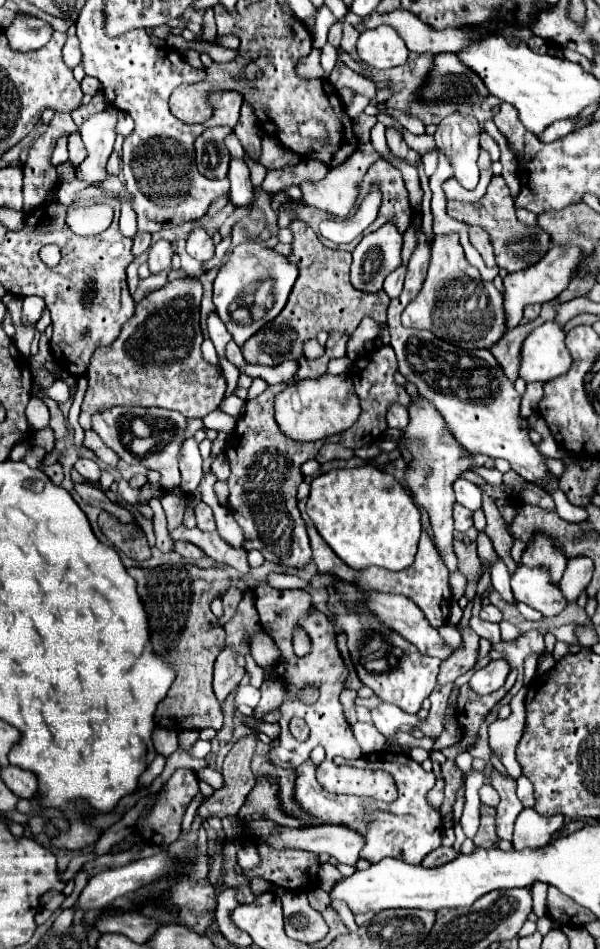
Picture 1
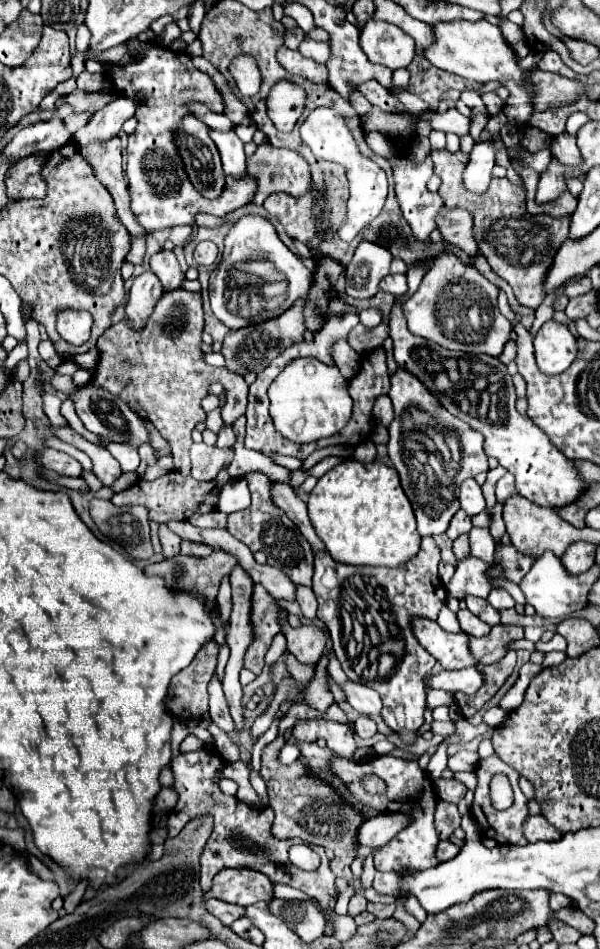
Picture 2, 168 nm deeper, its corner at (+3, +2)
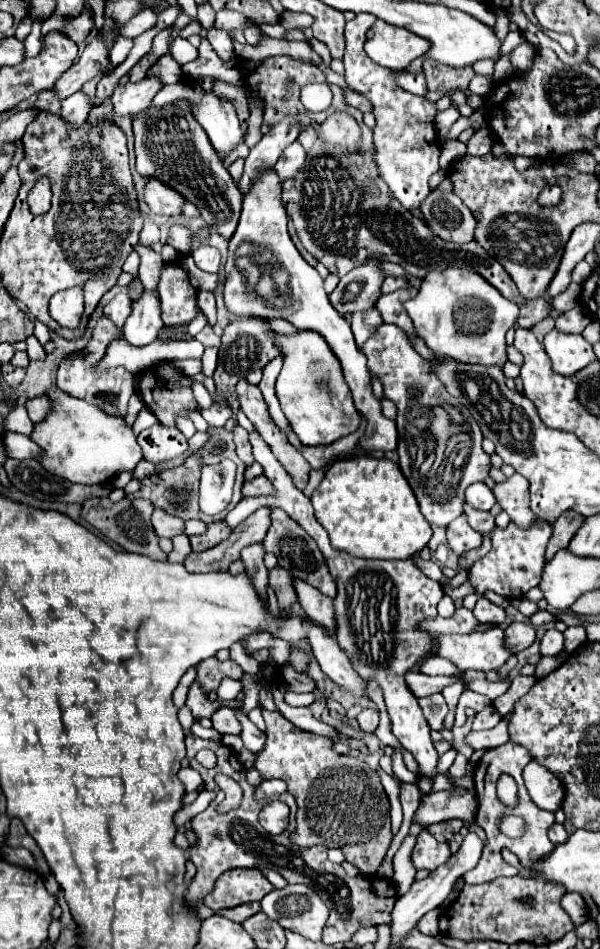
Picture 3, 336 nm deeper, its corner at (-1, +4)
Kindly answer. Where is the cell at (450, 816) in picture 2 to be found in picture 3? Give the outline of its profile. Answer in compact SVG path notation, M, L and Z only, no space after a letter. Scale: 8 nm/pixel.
M451 819L451 821L441 821L441 823L435 823L431 827L427 827L431 831L431 835L435 835L435 839L439 841L449 841L455 833L459 833L459 829L463 827L465 823L461 819Z

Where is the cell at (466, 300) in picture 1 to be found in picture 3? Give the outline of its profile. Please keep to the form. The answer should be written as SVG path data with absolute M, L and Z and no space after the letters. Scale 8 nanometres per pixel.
M447 269L439 273L441 279L425 279L425 285L419 287L415 299L405 303L405 309L413 321L415 331L425 339L427 347L437 355L447 355L463 363L481 363L481 365L505 365L505 333L515 325L519 307L499 295L479 273Z

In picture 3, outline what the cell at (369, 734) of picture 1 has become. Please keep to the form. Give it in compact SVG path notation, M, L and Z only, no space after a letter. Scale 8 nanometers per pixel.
M363 709L357 717L359 721L359 727L367 733L373 733L377 729L377 723L379 723L379 713L375 709Z

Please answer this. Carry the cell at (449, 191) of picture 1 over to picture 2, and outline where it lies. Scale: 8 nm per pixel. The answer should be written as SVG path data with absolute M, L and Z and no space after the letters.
M485 141L485 143L477 143L471 153L473 153L471 163L467 165L467 169L465 169L465 173L463 173L465 187L467 187L471 193L483 193L483 191L489 187L491 169L493 169L495 163L497 163L495 147L493 147L491 141Z

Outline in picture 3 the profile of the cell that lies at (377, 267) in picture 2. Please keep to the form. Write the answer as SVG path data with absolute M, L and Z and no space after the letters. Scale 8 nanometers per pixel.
M367 257L359 267L347 273L335 291L329 295L331 305L339 313L355 313L371 309L375 299L381 295L381 283L385 279L383 261L377 257Z

